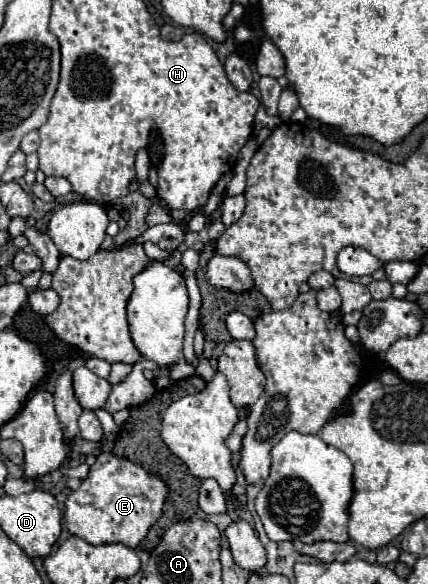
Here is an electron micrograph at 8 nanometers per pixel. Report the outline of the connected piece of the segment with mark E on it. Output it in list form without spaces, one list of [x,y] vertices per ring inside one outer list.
[[[101,453],[81,487],[67,497],[65,523],[71,535],[77,535],[91,545],[123,543],[137,547],[145,539],[149,527],[159,519],[165,497],[167,487],[159,477],[113,453]]]

